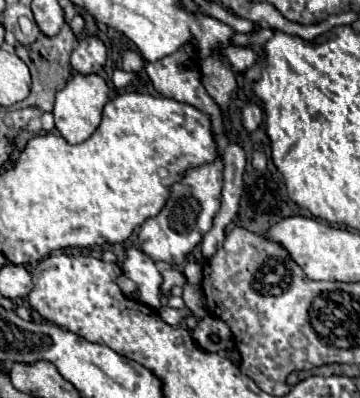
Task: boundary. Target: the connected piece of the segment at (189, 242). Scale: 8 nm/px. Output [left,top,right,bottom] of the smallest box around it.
[140,156,224,264]

